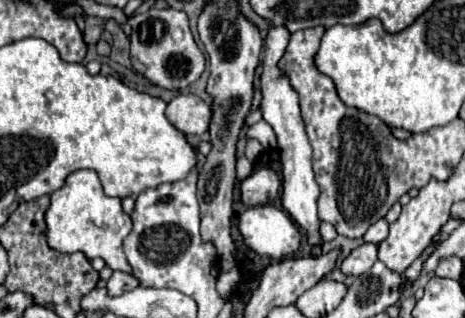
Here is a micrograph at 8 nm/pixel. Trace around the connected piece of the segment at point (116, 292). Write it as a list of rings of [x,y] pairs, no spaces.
[[[113,272],[113,276],[105,284],[109,296],[121,296],[125,290],[135,290],[137,286],[139,286],[139,280],[135,280],[133,276],[127,276],[125,272]]]

